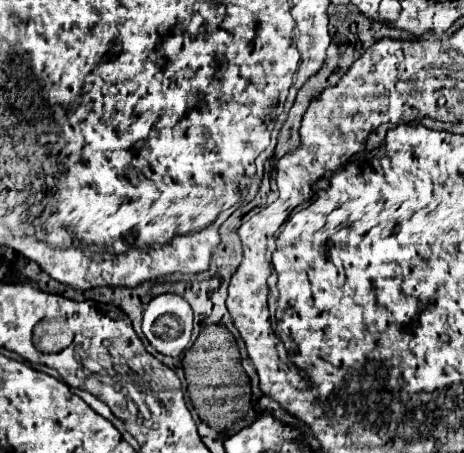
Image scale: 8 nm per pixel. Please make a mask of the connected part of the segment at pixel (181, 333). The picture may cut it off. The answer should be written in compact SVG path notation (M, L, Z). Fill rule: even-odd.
M160 294L144 310L142 332L156 352L180 356L192 334L192 308L178 294Z

